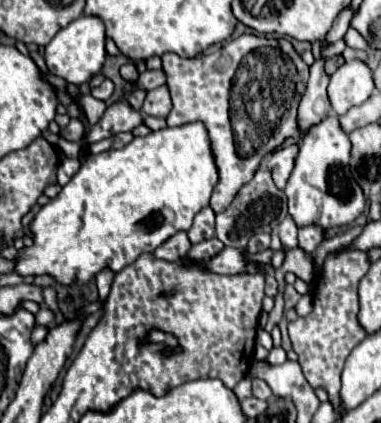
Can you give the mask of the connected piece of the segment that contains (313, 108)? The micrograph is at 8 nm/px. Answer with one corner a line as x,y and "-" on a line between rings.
321,55
315,59
315,63
309,67
309,81
307,81
307,91
301,97
299,103
299,115
301,115
301,131
307,133
313,125
321,123
329,111
329,97
327,97
327,83
329,75
325,73
325,57

